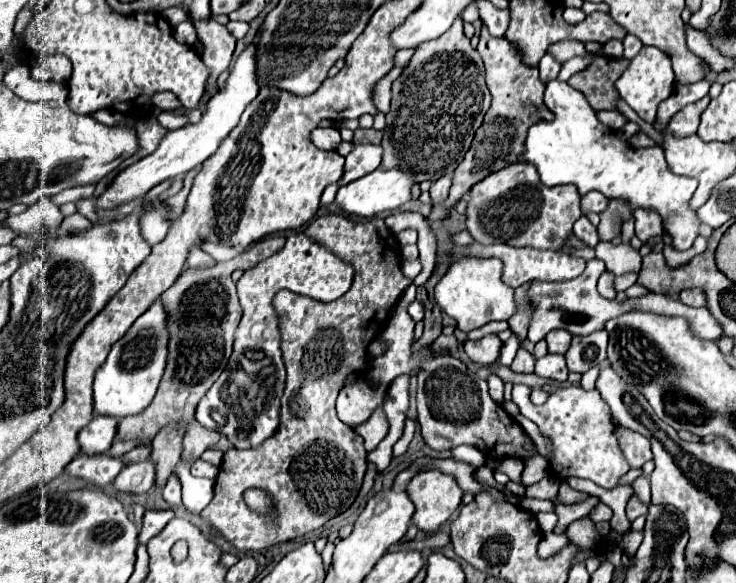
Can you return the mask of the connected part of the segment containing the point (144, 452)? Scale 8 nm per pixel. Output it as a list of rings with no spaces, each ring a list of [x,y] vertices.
[[[136,447],[136,449],[132,449],[128,455],[124,455],[124,459],[126,459],[126,465],[128,463],[136,463],[136,461],[144,461],[144,459],[148,459],[150,457],[150,447]]]

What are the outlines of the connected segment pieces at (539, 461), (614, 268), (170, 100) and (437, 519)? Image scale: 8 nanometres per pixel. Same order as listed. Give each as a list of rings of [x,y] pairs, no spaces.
[[[536,455],[536,457],[528,457],[528,459],[524,459],[524,471],[522,471],[520,483],[522,483],[524,487],[538,483],[544,475],[548,475],[546,469],[548,469],[548,461],[546,461],[542,455]]]
[[[598,243],[594,247],[596,257],[604,261],[606,270],[612,275],[624,275],[624,273],[640,273],[642,257],[636,249],[630,245],[620,243],[620,247],[612,243]]]
[[[168,91],[156,93],[156,95],[152,97],[152,101],[154,101],[154,105],[160,107],[160,109],[178,109],[178,107],[182,107],[182,103],[176,99],[176,95],[172,95],[172,93],[168,93]]]
[[[426,469],[410,481],[408,495],[416,505],[412,523],[420,531],[432,533],[452,517],[464,491],[452,475],[446,475],[440,469]]]

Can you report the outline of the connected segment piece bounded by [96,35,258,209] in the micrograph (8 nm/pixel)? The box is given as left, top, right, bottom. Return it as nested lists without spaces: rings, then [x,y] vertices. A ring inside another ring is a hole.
[[[258,35],[246,45],[246,49],[236,59],[236,65],[230,71],[230,75],[226,79],[226,85],[210,99],[210,103],[206,105],[206,111],[204,111],[200,123],[186,125],[182,129],[166,133],[166,137],[160,141],[160,145],[158,145],[158,149],[154,153],[150,153],[148,157],[144,157],[138,163],[134,163],[128,169],[124,169],[110,183],[110,187],[102,193],[102,197],[96,199],[96,207],[100,207],[100,209],[118,207],[120,203],[126,203],[126,201],[132,201],[136,197],[146,195],[154,185],[162,183],[164,179],[174,179],[174,177],[184,175],[190,169],[202,165],[218,149],[222,139],[228,137],[228,133],[236,127],[236,123],[238,123],[242,111],[246,109],[246,105],[258,95],[256,47],[258,47]]]

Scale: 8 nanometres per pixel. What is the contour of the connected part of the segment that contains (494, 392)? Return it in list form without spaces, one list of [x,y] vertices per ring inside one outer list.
[[[490,375],[490,377],[488,377],[488,385],[490,385],[490,397],[492,397],[498,405],[502,405],[502,403],[504,403],[504,383],[500,381],[500,377]]]

